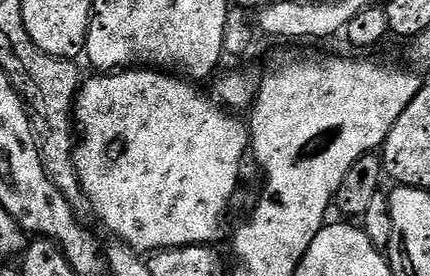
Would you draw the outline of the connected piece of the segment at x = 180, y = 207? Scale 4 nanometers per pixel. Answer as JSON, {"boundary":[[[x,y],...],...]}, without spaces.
{"boundary":[[[123,68],[113,72],[98,72],[81,83],[76,95],[76,105],[73,117],[82,125],[82,142],[74,147],[74,172],[78,176],[78,190],[86,197],[90,210],[106,225],[110,234],[115,234],[119,243],[125,244],[137,252],[153,252],[167,250],[177,246],[205,246],[217,243],[218,221],[238,186],[238,173],[242,170],[242,157],[247,157],[251,149],[250,132],[241,117],[232,116],[229,109],[223,108],[209,93],[197,90],[193,81],[170,72],[163,72],[157,68]]]}

